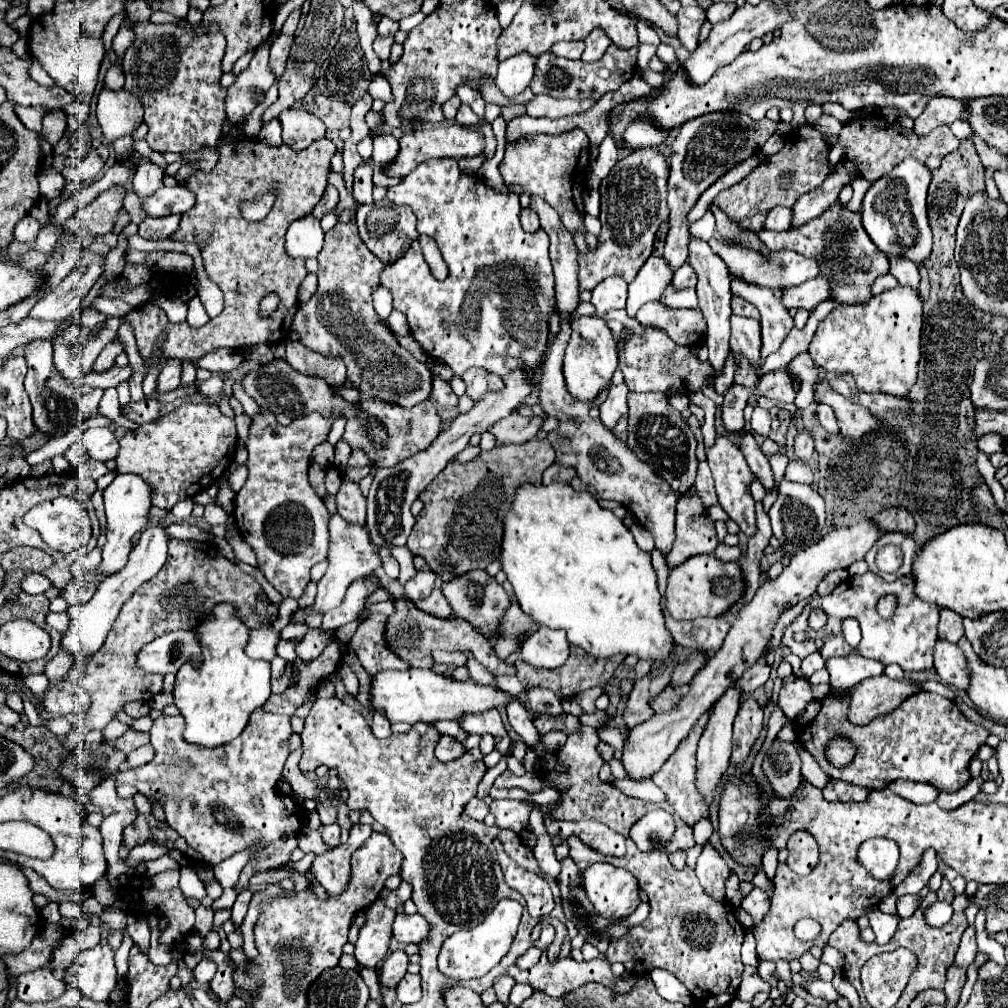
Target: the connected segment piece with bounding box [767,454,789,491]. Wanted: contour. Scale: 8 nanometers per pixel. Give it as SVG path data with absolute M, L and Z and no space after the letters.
M785 454L767 456L767 458L771 464L776 480L776 487L773 491L777 491L779 489L779 484L784 477L786 467L789 463L789 458Z

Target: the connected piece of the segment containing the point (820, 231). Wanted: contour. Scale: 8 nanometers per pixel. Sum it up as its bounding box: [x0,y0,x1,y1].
[757,202,889,304]

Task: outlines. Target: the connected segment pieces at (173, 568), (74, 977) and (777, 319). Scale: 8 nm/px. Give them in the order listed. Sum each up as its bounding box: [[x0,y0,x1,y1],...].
[[81,540,277,712],[63,944,117,1002],[731,278,793,368]]

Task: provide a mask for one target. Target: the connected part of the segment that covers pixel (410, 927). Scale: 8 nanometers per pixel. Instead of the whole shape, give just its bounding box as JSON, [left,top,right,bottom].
[393,914,429,944]

